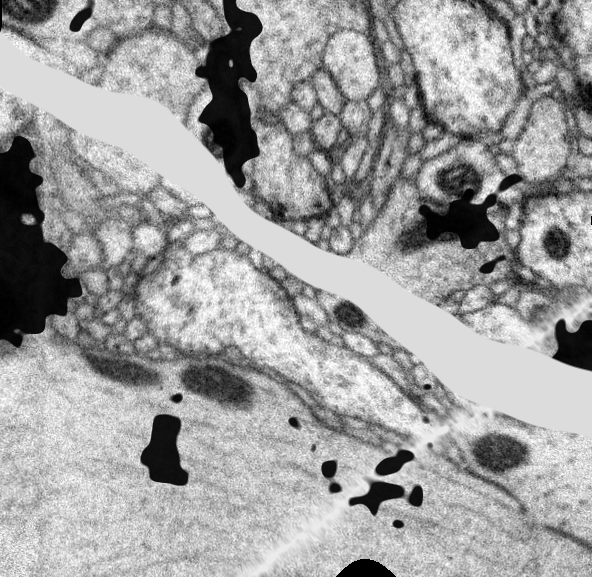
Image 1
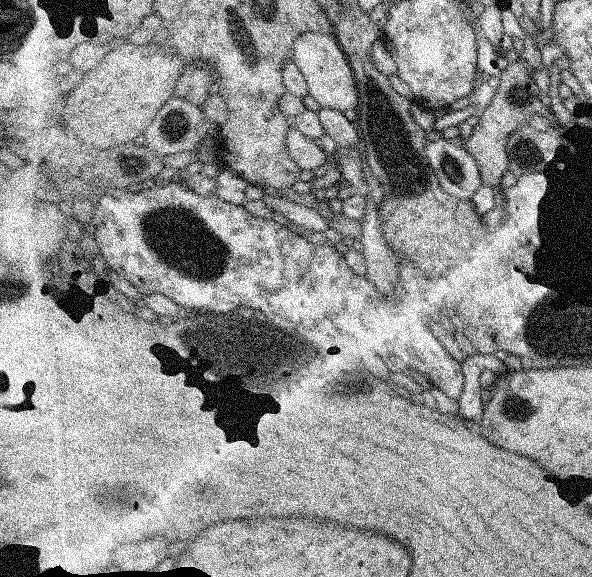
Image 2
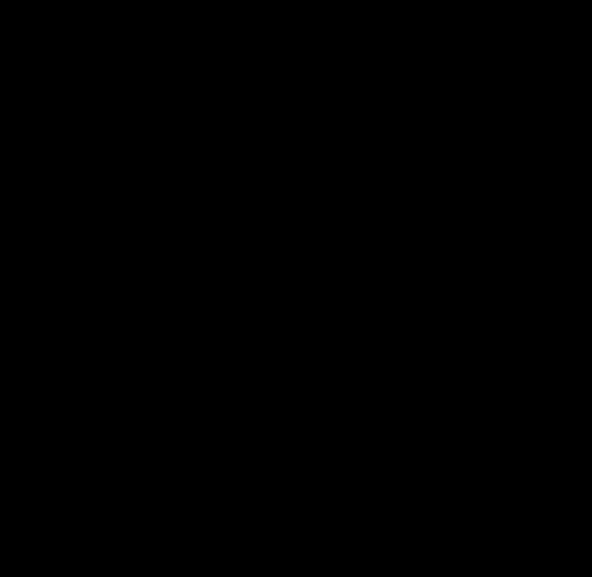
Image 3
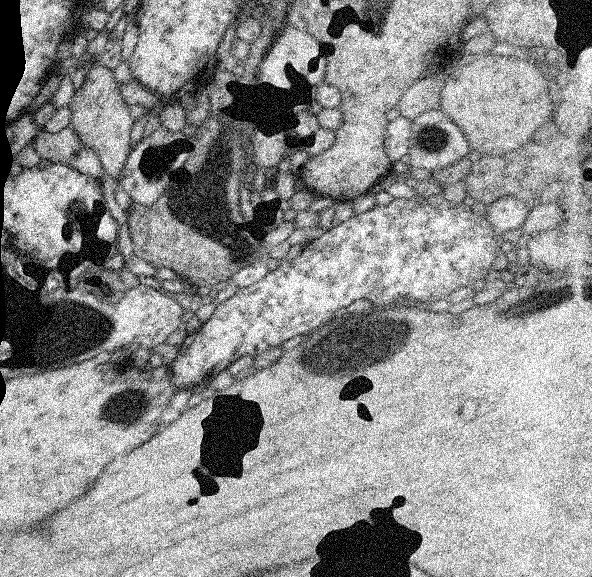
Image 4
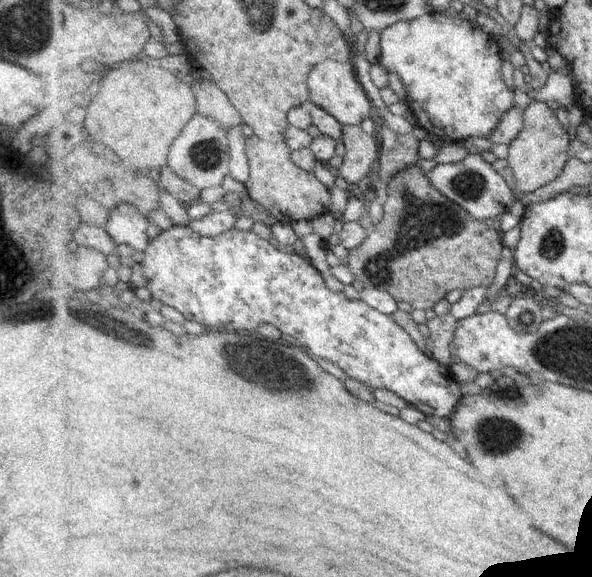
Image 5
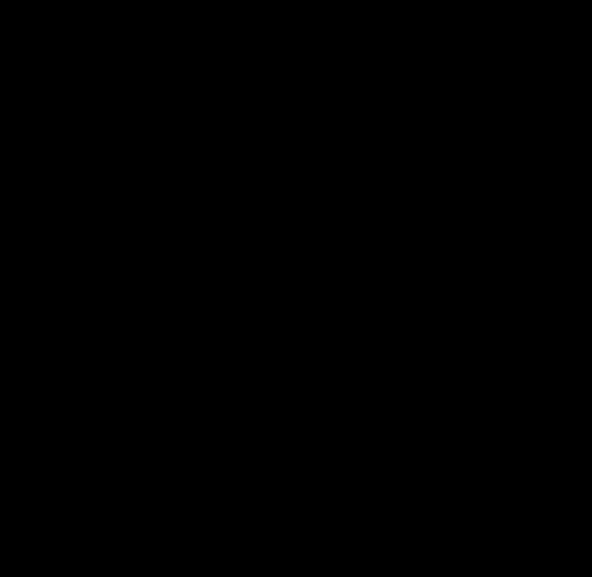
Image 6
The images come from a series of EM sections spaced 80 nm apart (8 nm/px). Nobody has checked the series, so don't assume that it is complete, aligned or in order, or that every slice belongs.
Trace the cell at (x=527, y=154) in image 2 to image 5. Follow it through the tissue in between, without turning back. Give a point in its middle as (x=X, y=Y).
(x=577, y=174)

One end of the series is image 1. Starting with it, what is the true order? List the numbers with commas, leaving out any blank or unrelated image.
1, 5, 4, 2

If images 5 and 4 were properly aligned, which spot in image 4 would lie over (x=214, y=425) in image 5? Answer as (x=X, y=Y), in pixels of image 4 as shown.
(x=409, y=408)

